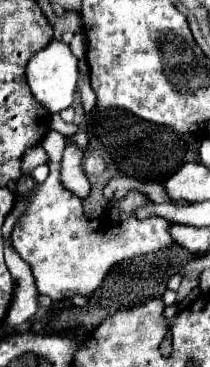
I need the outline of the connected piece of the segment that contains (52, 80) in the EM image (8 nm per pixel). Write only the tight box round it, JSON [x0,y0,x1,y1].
[27,41,77,113]

